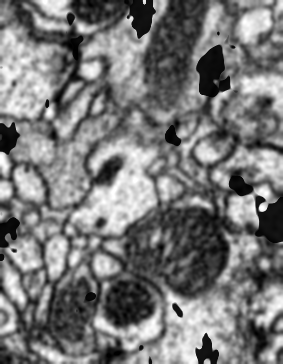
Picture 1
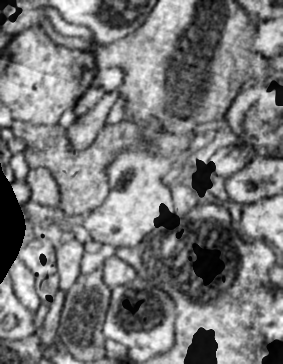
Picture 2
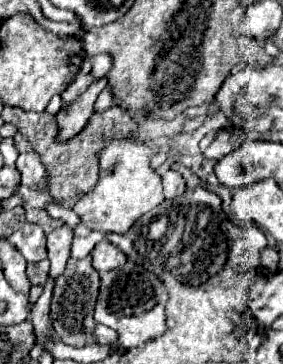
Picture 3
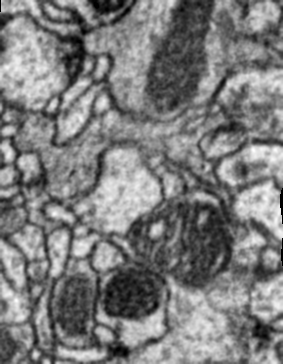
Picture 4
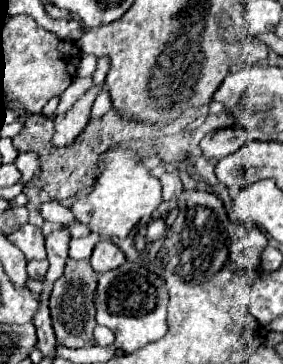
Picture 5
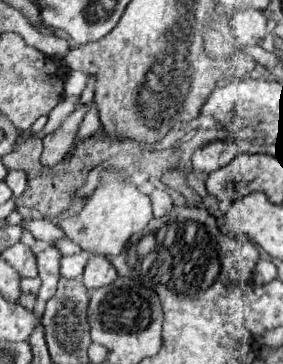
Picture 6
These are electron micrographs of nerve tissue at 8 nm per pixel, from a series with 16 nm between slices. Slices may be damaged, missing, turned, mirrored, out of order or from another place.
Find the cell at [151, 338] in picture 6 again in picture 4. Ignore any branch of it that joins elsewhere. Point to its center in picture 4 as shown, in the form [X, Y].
[132, 302]

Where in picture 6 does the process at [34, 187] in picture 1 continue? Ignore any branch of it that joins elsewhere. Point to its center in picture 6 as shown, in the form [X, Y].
[17, 180]

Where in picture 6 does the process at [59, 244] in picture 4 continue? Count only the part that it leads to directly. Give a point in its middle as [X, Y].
[48, 262]

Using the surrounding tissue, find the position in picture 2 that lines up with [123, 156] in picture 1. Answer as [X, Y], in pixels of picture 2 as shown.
[140, 164]

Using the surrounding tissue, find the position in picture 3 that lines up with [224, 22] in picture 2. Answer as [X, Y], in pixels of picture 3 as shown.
[213, 6]

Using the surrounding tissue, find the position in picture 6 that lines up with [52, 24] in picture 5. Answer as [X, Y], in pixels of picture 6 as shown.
[39, 42]

